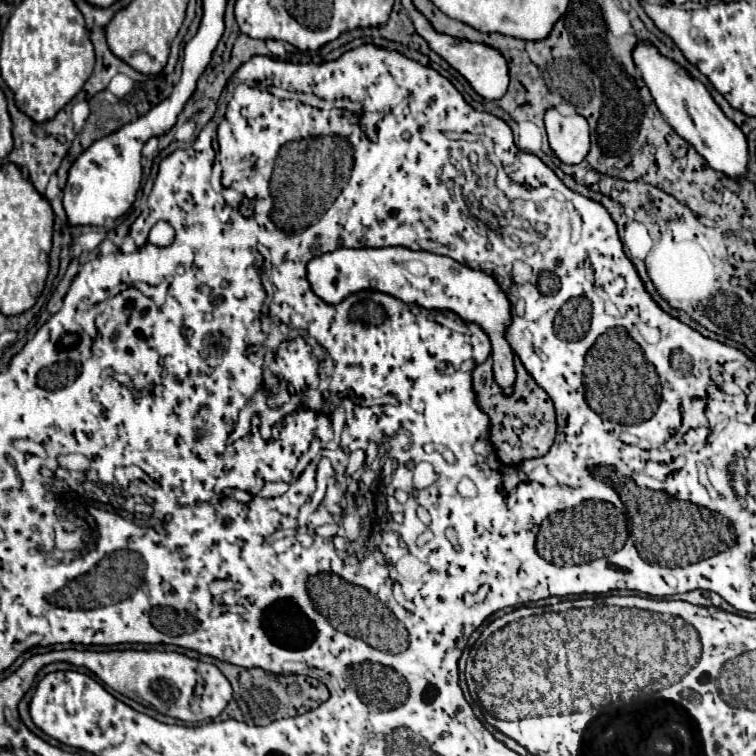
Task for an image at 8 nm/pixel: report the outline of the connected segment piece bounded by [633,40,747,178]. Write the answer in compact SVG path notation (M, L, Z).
M637 40L633 48L633 62L641 72L659 112L667 120L667 124L687 140L713 170L725 172L731 178L747 176L747 140L743 132L721 112L721 108L711 98L709 90L695 80L685 68L677 62L663 56L657 46L645 40Z

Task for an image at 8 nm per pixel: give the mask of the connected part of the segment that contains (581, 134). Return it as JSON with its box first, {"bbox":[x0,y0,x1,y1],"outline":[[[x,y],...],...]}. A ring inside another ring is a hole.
{"bbox":[545,108,589,164],"outline":[[[555,108],[545,112],[549,144],[565,164],[579,164],[589,152],[589,126],[583,116],[561,116]]]}

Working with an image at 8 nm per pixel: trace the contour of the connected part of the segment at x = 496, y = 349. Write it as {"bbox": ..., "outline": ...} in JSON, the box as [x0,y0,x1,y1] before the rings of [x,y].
{"bbox":[307,246,515,394],"outline":[[[403,246],[395,248],[339,248],[331,254],[323,254],[313,258],[307,264],[307,280],[315,296],[319,296],[325,304],[339,304],[347,296],[373,290],[399,298],[407,304],[419,304],[427,310],[453,312],[463,322],[473,322],[483,330],[493,330],[489,334],[493,348],[493,372],[499,386],[509,394],[515,382],[513,368],[513,350],[505,338],[505,332],[511,326],[511,302],[499,282],[483,270],[473,270],[463,266],[449,256],[439,256],[431,252],[413,252]]]}

